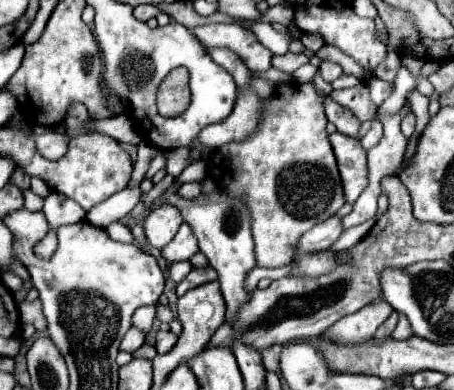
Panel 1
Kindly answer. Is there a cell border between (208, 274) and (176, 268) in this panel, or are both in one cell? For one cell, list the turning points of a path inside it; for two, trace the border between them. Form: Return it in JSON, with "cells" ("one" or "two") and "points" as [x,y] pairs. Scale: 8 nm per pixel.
{"cells":"two","points":[[176,286],[179,283],[181,283],[181,281],[183,281],[183,279],[185,279],[185,277],[187,277],[187,275],[194,268]]}

